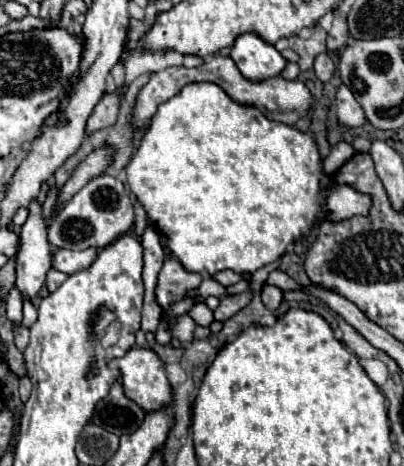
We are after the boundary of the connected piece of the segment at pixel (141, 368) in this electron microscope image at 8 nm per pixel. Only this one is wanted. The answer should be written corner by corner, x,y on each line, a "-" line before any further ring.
131,348
117,360
125,396
145,412
165,408
173,400
173,388
165,376
165,364
151,348

